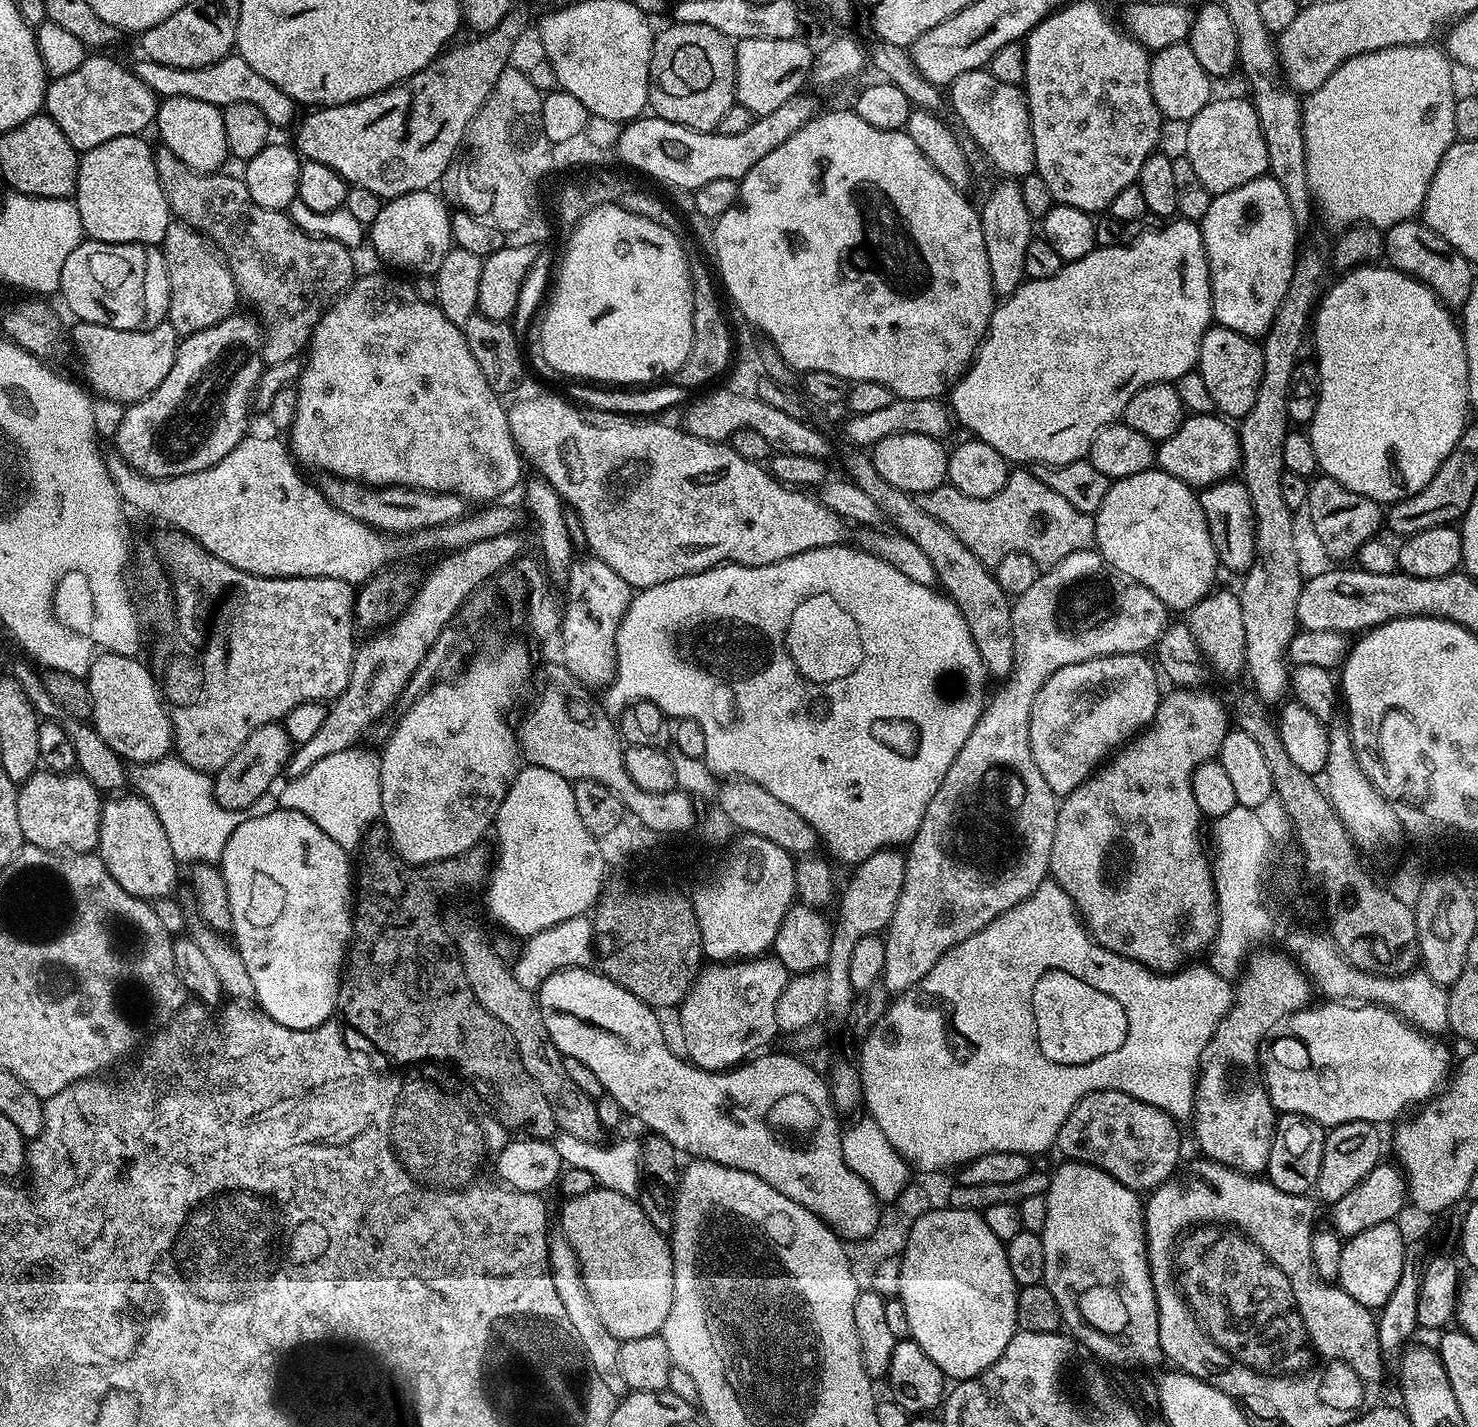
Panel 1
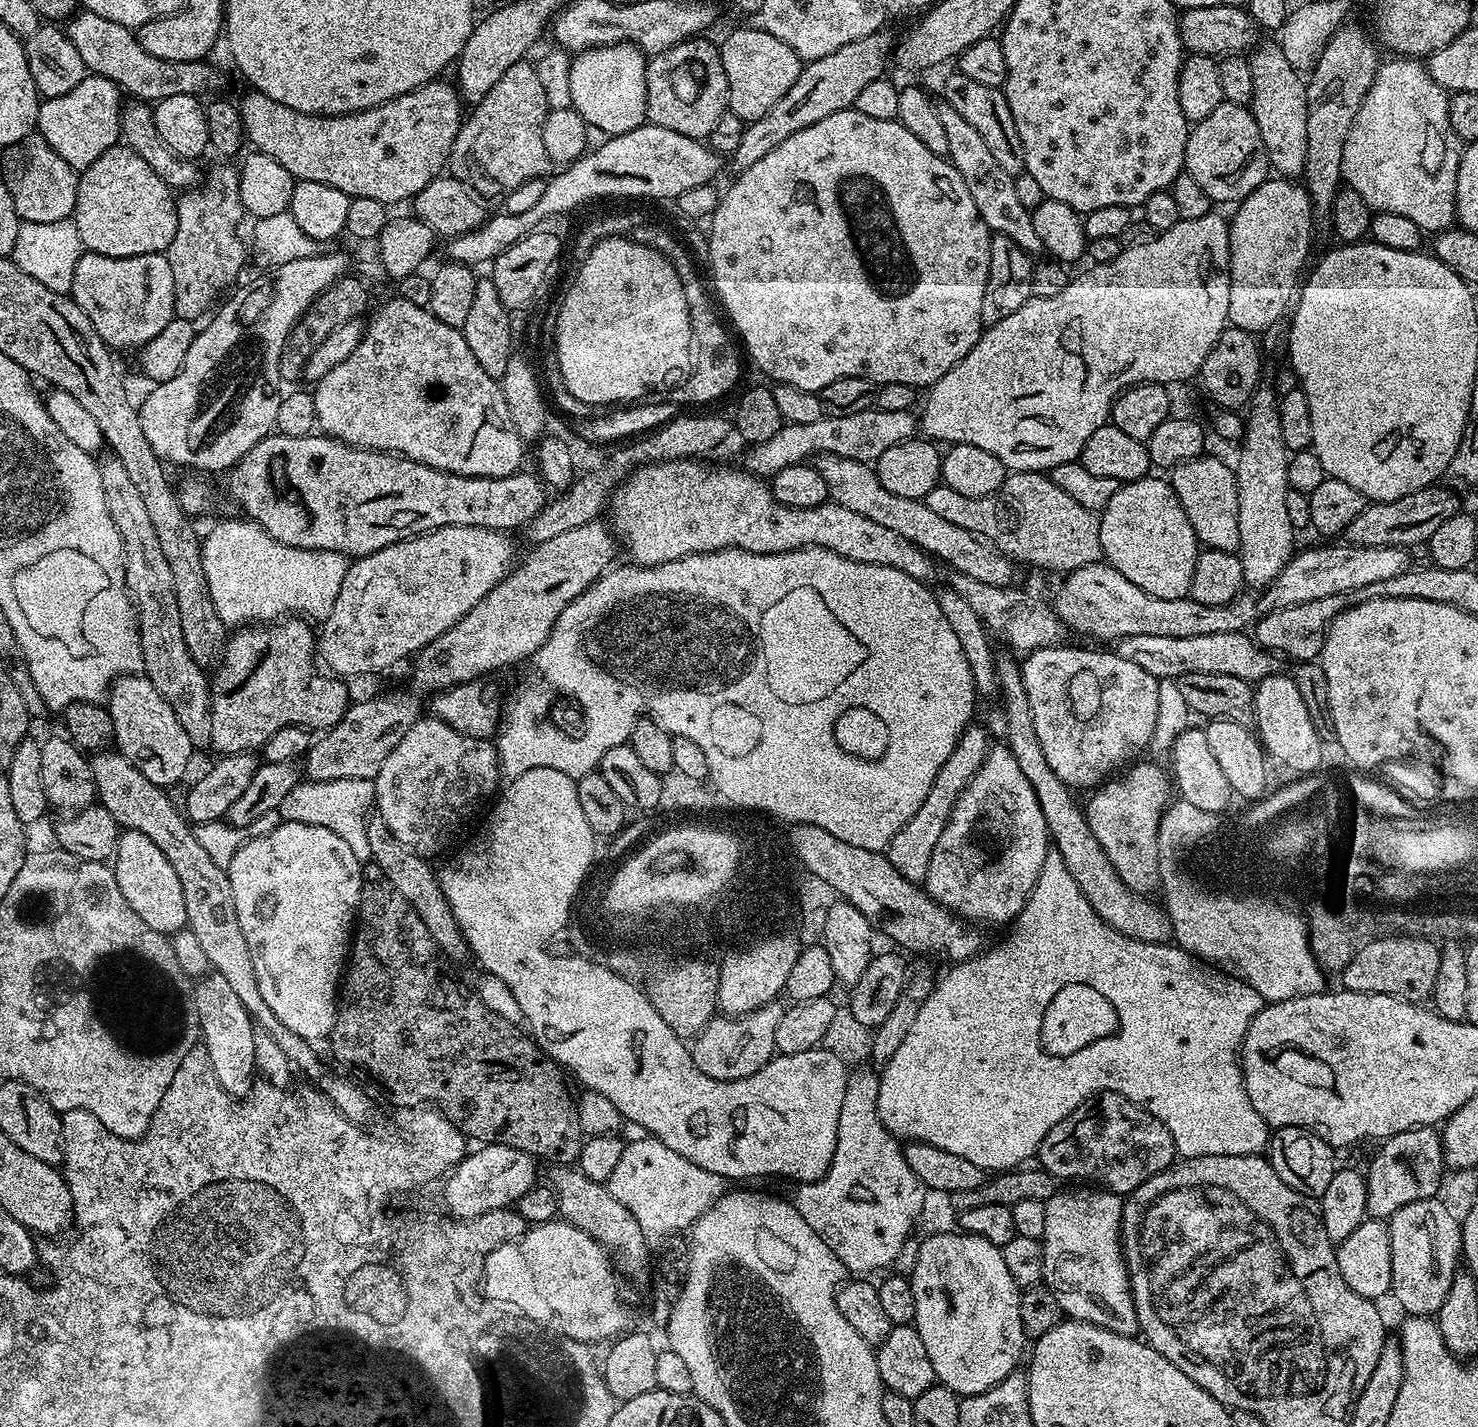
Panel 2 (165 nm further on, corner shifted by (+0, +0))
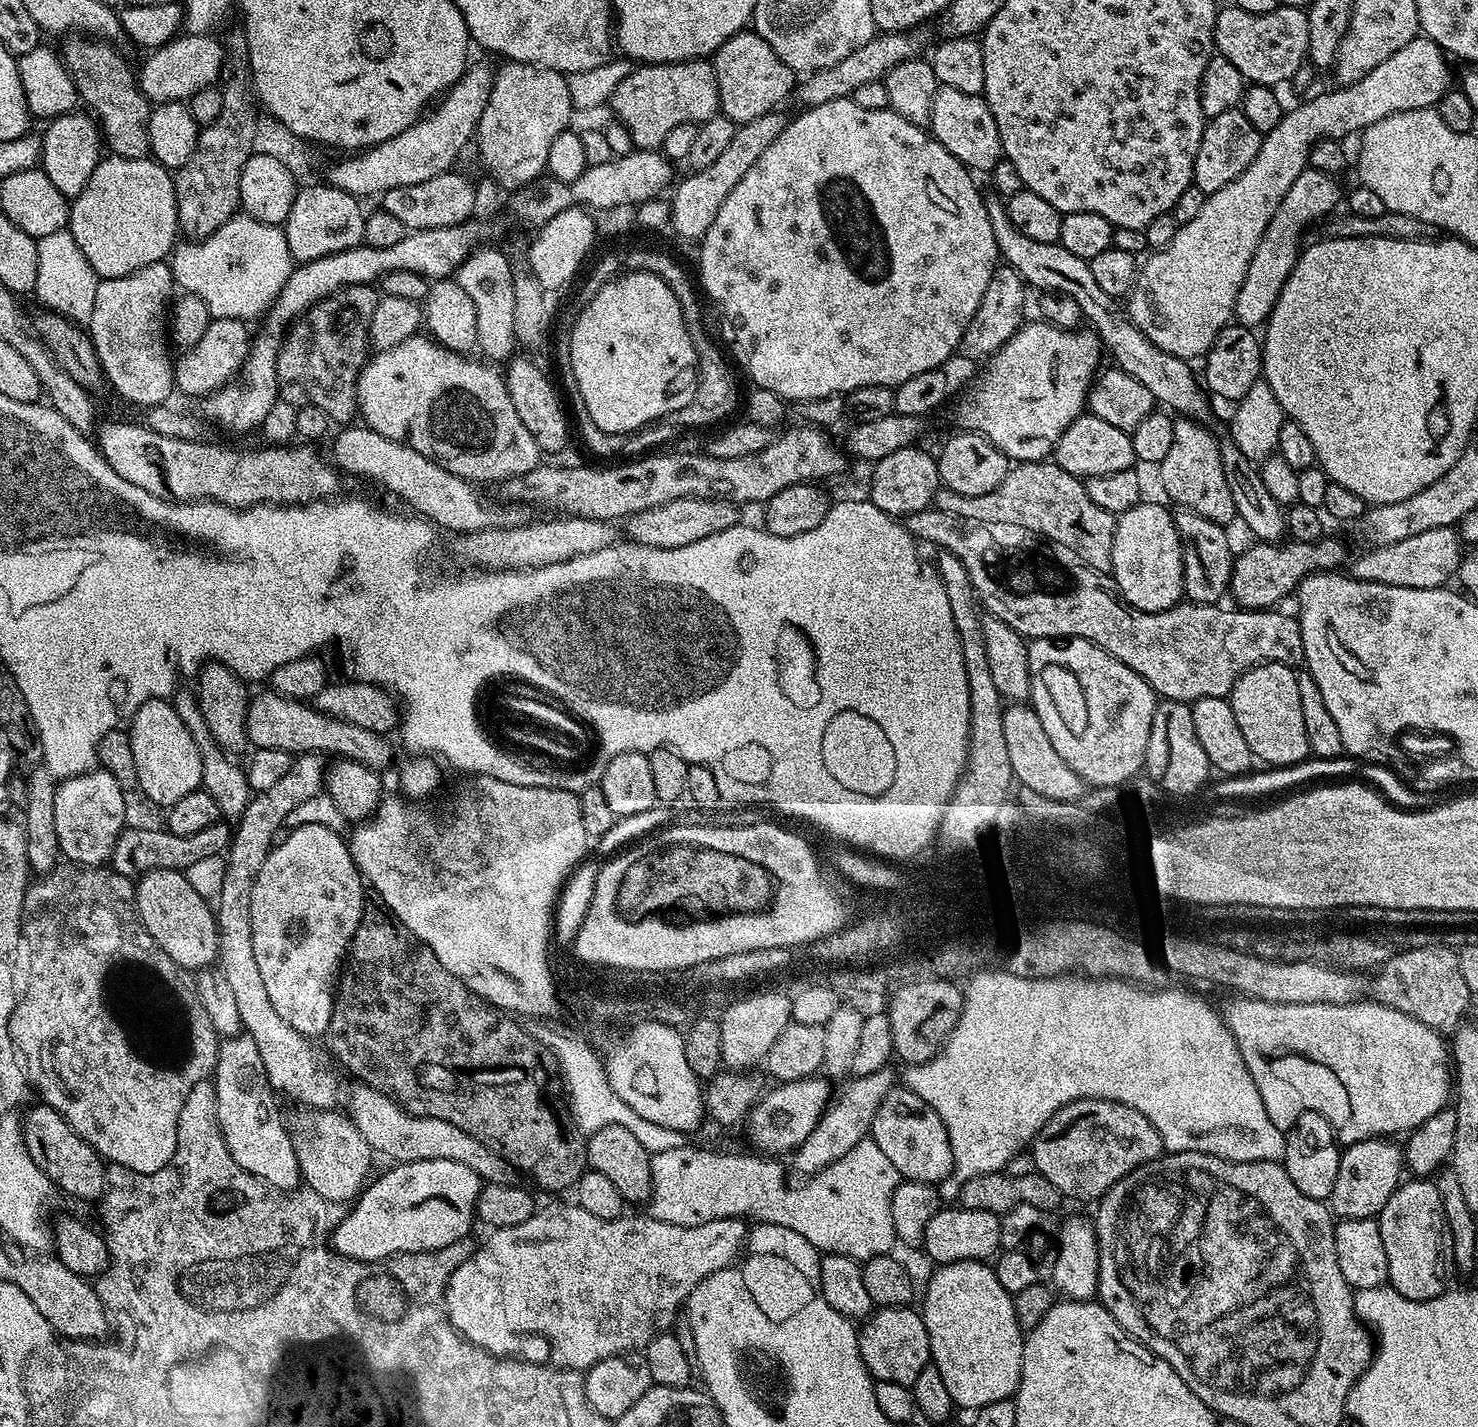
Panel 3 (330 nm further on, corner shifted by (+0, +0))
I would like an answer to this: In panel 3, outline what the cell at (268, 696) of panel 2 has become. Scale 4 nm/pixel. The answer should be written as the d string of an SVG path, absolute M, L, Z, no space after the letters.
M265 690L261 696L253 695L248 706L248 742L256 748L269 748L270 750L286 750L293 754L315 752L327 754L332 758L353 760L367 768L385 770L392 764L392 744L387 735L379 732L367 732L350 722L336 720L332 716L322 714L311 703L292 700L289 696L281 696L279 692Z

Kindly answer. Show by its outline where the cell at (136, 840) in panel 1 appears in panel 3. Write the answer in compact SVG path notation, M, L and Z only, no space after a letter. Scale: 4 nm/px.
M174 870L147 872L146 875L139 877L135 881L134 891L136 894L136 912L140 915L140 921L144 924L145 930L150 934L150 938L154 938L154 942L158 942L158 946L162 946L162 950L166 950L166 954L170 954L170 958L174 958L174 962L178 967L185 970L199 970L217 963L220 951L220 929L216 926L216 913L210 907L209 901L204 900L202 894L198 894L198 890L194 890L194 886L190 886L190 882L184 872L175 872Z

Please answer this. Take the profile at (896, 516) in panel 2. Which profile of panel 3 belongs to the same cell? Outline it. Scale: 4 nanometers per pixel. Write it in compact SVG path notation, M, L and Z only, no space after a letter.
M929 506L921 512L910 514L906 518L906 527L917 541L937 544L937 549L954 554L954 558L962 561L962 566L966 566L966 574L970 574L979 603L986 609L987 615L1002 618L1006 626L1010 626L1029 641L1073 636L1094 642L1099 648L1118 658L1118 662L1137 672L1156 691L1157 697L1185 702L1227 697L1236 685L1237 678L1260 664L1304 664L1300 621L1295 615L1287 616L1281 610L1231 612L1228 608L1220 608L1224 606L1219 603L1181 602L1165 612L1137 612L1128 607L1115 591L1108 592L1109 581L1105 573L1096 572L1079 562L1073 563L1073 568L1048 564L1046 557L1027 556L1020 548L999 548L995 538L988 533L991 531L982 522L958 518L958 514L946 514L935 506Z

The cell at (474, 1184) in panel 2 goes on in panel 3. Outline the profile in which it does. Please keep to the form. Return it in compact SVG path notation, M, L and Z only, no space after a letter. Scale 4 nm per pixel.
M423 1160L422 1162L406 1162L405 1164L397 1163L392 1166L389 1172L384 1172L380 1177L373 1179L371 1183L365 1187L355 1201L356 1208L349 1207L344 1213L344 1217L340 1220L340 1224L330 1237L331 1247L336 1255L344 1256L348 1260L386 1260L390 1256L395 1256L402 1252L437 1252L439 1248L452 1248L456 1243L471 1230L474 1225L474 1217L476 1215L476 1203L480 1197L482 1181L478 1174L474 1174L474 1170L470 1170L470 1166L462 1166L462 1162L450 1162L449 1160Z

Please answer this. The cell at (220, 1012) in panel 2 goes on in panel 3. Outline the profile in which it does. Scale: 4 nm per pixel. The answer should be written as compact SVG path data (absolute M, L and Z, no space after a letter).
M241 1034L221 1039L214 1083L218 1126L234 1162L271 1188L299 1189L302 1181L292 1133L285 1117L284 1120L280 1117L280 1108L276 1105L278 1096L268 1081L266 1066L262 1066L262 1054L258 1054L254 1038Z

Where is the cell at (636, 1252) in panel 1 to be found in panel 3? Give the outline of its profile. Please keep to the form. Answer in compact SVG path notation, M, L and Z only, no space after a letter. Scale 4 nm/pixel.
M353 1083L353 1088L346 1092L348 1109L346 1115L358 1126L358 1134L366 1138L373 1153L389 1156L392 1162L422 1162L423 1160L449 1160L462 1162L462 1166L470 1166L481 1181L489 1184L517 1183L516 1167L506 1158L482 1142L478 1138L470 1138L466 1130L458 1130L450 1122L442 1122L442 1118L429 1116L411 1116L407 1110L395 1104L386 1094L374 1090L368 1084Z

